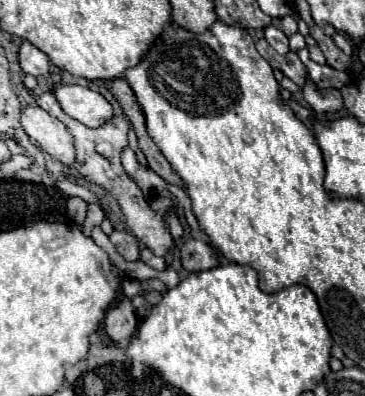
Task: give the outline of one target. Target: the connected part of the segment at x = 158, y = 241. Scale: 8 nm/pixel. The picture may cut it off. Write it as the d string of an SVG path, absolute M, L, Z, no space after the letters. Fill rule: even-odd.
M43 93L43 95L39 95L39 97L37 97L37 105L39 105L41 109L45 109L47 113L51 113L53 117L57 117L57 119L69 129L69 133L75 137L75 149L77 149L75 169L77 169L87 181L97 183L97 185L101 185L103 189L107 189L107 191L119 201L119 205L121 205L121 209L123 209L123 215L125 215L125 219L127 219L127 225L129 225L131 233L133 233L147 249L151 249L155 255L165 257L165 255L169 253L169 249L173 247L173 237L171 237L171 233L169 233L169 229L167 229L167 223L165 223L163 217L159 217L159 213L155 213L155 211L151 209L151 199L149 199L147 195L143 195L143 191L131 181L131 177L125 173L125 169L123 169L123 165L121 165L121 151L129 145L129 143L127 143L127 131L129 131L127 119L125 119L123 115L115 115L115 117L113 117L111 121L107 121L105 125L101 125L101 127L97 127L97 129L91 129L91 127L85 127L83 123L71 119L69 115L65 115L63 109L59 107L59 103L57 103L57 99L55 99L53 93ZM101 141L107 141L107 143L111 145L111 155L109 155L109 159L105 159L105 157L97 151L97 145L99 145Z

